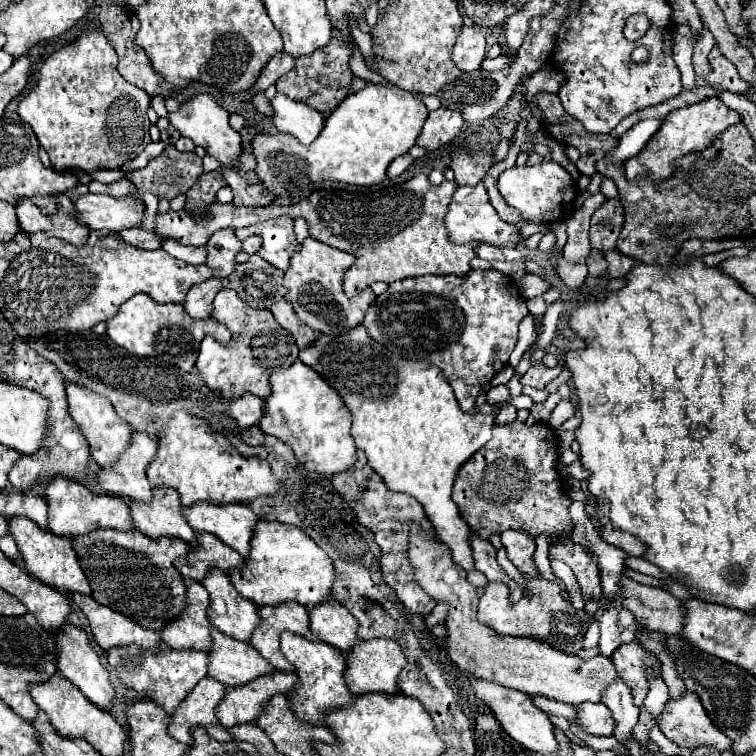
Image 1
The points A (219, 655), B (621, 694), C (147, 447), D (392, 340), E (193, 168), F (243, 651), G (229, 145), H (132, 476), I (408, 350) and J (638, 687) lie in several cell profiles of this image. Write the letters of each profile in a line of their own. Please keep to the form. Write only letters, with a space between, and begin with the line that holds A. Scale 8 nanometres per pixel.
A F
B
C H
D I
E
G
J

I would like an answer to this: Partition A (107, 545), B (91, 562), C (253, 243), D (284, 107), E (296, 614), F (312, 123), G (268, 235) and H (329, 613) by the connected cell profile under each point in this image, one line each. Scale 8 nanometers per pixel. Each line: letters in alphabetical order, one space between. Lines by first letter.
A B
C
D F
E
G
H

